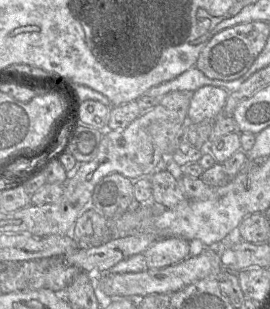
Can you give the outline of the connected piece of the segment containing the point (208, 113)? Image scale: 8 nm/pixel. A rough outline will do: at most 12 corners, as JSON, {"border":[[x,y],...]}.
{"border":[[205,85],[193,92],[188,121],[220,118],[229,93]]}

